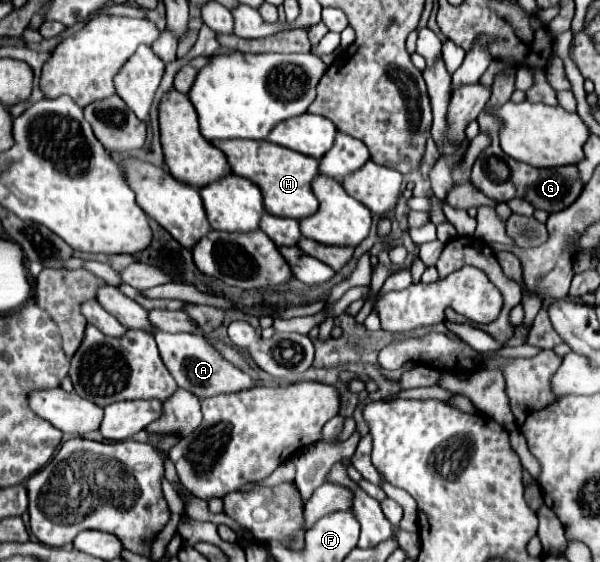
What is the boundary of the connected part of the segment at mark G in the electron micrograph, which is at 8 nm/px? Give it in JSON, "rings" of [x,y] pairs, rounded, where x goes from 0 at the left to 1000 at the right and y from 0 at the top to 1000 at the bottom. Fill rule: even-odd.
{"rings":[[[808,196],[802,199],[802,206],[795,210],[798,217],[798,228],[802,235],[815,238],[818,246],[818,256],[812,260],[812,267],[805,267],[805,274],[792,285],[788,292],[788,306],[785,306],[785,324],[792,324],[792,331],[818,356],[825,359],[848,359],[855,352],[872,352],[878,359],[888,363],[892,374],[908,374],[915,381],[922,377],[932,377],[945,367],[952,367],[965,345],[972,342],[972,320],[968,320],[968,310],[965,310],[965,299],[958,292],[948,292],[948,295],[932,295],[932,299],[892,299],[892,295],[882,295],[882,292],[868,292],[862,285],[855,285],[852,278],[845,278],[835,260],[832,260],[832,246],[828,246],[828,235],[832,235],[832,224],[828,217],[808,203]],[[825,278],[832,281],[835,288],[842,288],[848,295],[848,317],[845,320],[828,320],[825,313],[818,313],[815,299],[812,299],[812,285]]]}

